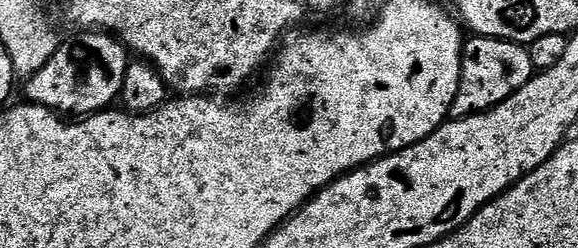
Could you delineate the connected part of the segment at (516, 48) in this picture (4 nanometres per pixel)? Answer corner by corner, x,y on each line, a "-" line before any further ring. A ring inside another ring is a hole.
467,38
462,53
462,76
450,106
450,119
467,119
469,115
491,111
512,97
512,93
519,91
535,74
529,50
523,44
509,43
503,39

